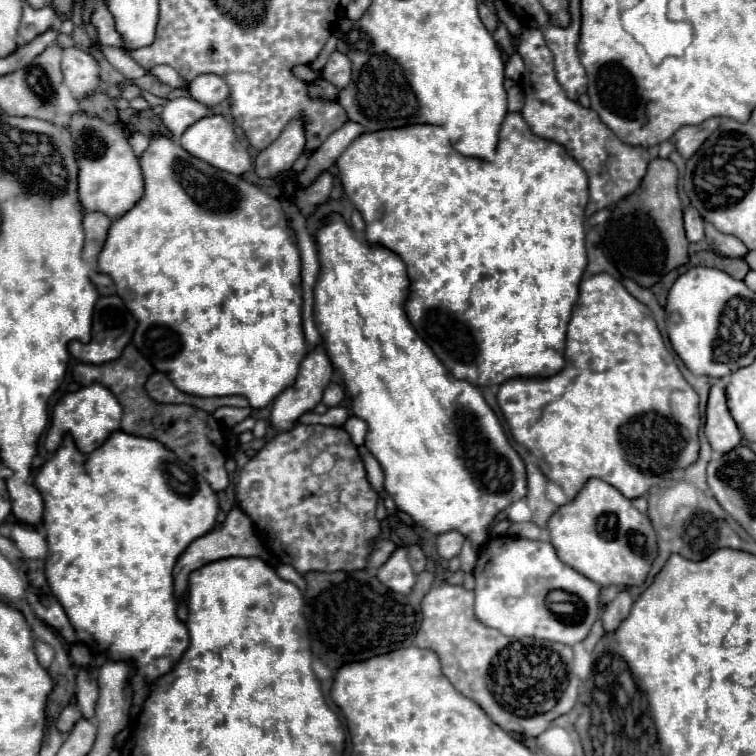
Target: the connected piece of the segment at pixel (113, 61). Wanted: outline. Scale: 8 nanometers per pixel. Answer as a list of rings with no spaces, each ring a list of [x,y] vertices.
[[[100,47],[100,49],[102,49],[102,53],[106,55],[106,59],[110,61],[110,65],[112,65],[114,69],[118,69],[120,73],[124,73],[128,79],[138,79],[138,77],[142,77],[142,75],[146,73],[130,55],[122,53],[122,49],[118,49],[118,47],[114,47],[114,49],[104,49],[104,47]]]

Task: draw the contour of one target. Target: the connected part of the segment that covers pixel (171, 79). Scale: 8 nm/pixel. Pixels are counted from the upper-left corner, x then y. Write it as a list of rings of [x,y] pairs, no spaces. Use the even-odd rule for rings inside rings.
[[[158,65],[158,67],[154,67],[150,73],[154,73],[162,83],[168,83],[170,87],[182,87],[182,79],[180,79],[180,75],[178,75],[172,67]]]

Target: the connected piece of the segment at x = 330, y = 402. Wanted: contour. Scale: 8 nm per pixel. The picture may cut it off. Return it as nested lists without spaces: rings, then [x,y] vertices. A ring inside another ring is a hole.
[[[330,383],[326,387],[326,391],[324,391],[324,399],[322,401],[328,407],[336,407],[336,405],[340,405],[342,399],[344,399],[344,389],[338,383]]]

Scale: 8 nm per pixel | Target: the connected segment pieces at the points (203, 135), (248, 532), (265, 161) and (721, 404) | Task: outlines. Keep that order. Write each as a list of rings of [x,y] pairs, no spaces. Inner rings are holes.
[[[208,115],[202,121],[196,121],[190,129],[186,129],[186,133],[180,137],[180,145],[194,157],[214,165],[216,169],[222,169],[226,173],[234,173],[234,175],[242,175],[252,167],[250,155],[248,151],[240,145],[232,123],[222,117],[222,115]]]
[[[234,507],[228,517],[226,523],[222,527],[212,529],[206,537],[200,537],[198,541],[194,541],[194,545],[190,545],[190,549],[186,549],[186,553],[178,559],[176,567],[174,567],[174,587],[176,587],[176,597],[184,597],[186,587],[188,587],[188,575],[200,567],[204,567],[210,561],[218,561],[218,559],[228,559],[228,557],[262,557],[264,561],[268,561],[268,553],[264,551],[264,547],[260,545],[254,527],[250,525],[250,519],[246,517],[246,513],[238,513],[238,507]]]
[[[302,117],[292,119],[284,127],[280,137],[270,147],[260,151],[260,155],[256,157],[256,173],[260,177],[278,179],[278,173],[282,173],[294,165],[294,161],[302,155],[302,151],[306,147],[306,129],[304,127],[306,127],[306,123]]]
[[[714,385],[710,389],[704,433],[718,455],[726,455],[742,443],[742,435],[738,435],[738,425],[726,405],[726,391],[720,385]]]

